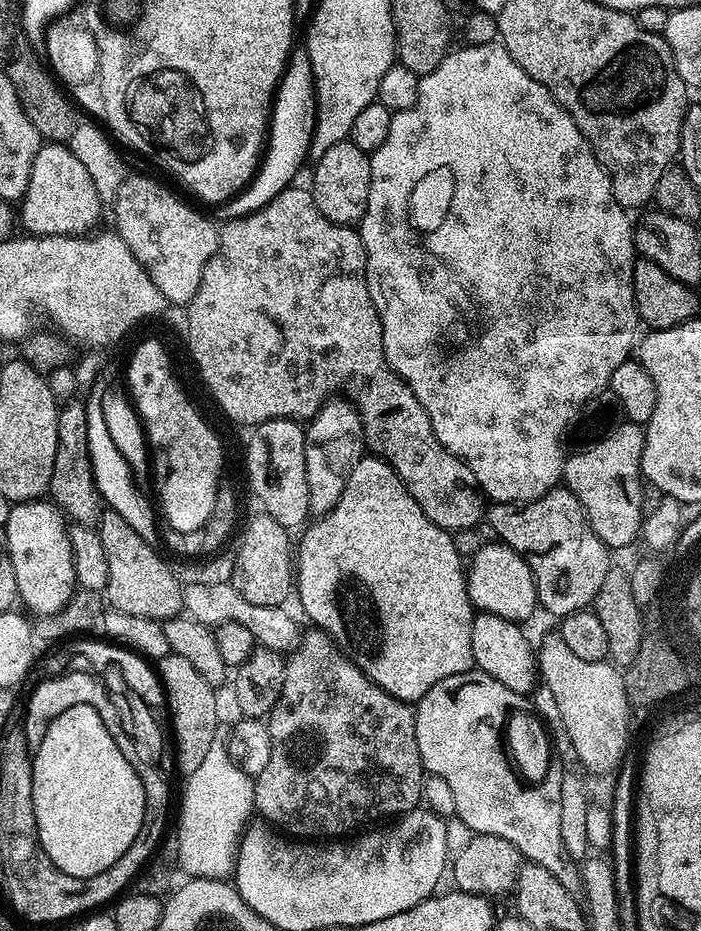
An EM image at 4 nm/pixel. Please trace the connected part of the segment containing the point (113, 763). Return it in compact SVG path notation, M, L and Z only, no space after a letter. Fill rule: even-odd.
M89 704L70 706L70 710L58 714L58 718L54 718L54 722L50 722L50 730L46 730L46 738L42 738L42 742L34 749L34 755L31 757L33 808L36 815L39 847L44 854L49 856L51 862L58 870L64 871L66 875L73 875L74 878L90 878L91 875L102 874L108 867L114 866L114 862L118 862L118 858L122 858L122 854L126 854L130 842L134 842L134 838L140 832L140 827L144 824L144 794L146 785L140 781L140 776L136 773L135 766L128 761L127 754L120 749L120 744L115 740L116 738L113 732L106 730L106 726L94 706Z

